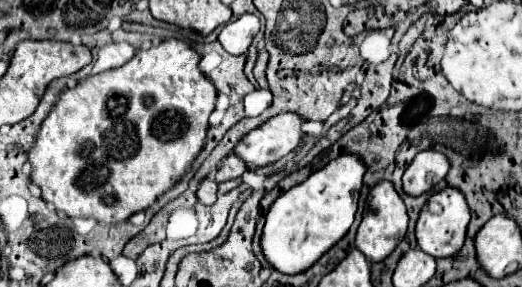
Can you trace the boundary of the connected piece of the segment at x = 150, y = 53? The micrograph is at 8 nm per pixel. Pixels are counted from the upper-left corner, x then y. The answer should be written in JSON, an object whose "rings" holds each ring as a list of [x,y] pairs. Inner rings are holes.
{"rings":[[[170,38],[170,40],[162,40],[158,46],[152,46],[148,50],[138,50],[134,54],[134,58],[128,60],[120,68],[114,68],[114,70],[108,70],[108,72],[102,72],[96,76],[88,76],[82,82],[78,82],[74,88],[64,90],[60,94],[58,102],[54,104],[54,108],[50,110],[50,114],[44,118],[40,132],[36,136],[36,142],[28,154],[28,162],[32,164],[30,180],[32,180],[32,184],[36,184],[42,190],[42,198],[46,202],[54,204],[54,208],[58,212],[64,212],[70,218],[94,218],[102,224],[120,224],[120,222],[128,220],[134,212],[140,212],[140,210],[146,210],[148,206],[152,206],[152,202],[158,196],[162,196],[166,190],[170,190],[176,184],[176,180],[190,168],[194,158],[204,148],[204,138],[206,138],[206,130],[208,130],[208,116],[214,110],[214,102],[216,102],[216,88],[198,70],[198,62],[200,62],[200,54],[196,50],[192,50],[182,40]]]}

